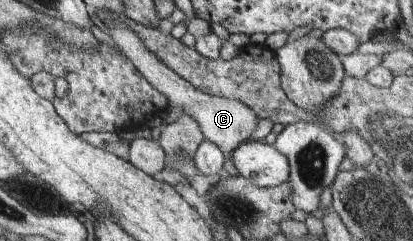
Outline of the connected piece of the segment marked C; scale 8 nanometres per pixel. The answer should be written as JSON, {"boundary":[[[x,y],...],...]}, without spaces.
{"boundary":[[[107,22],[105,25],[109,28],[109,35],[114,39],[117,47],[125,53],[127,59],[138,69],[138,72],[167,98],[168,105],[171,108],[177,107],[177,109],[181,109],[185,114],[191,116],[198,123],[204,139],[216,143],[226,157],[231,157],[232,151],[240,143],[251,139],[251,135],[257,129],[259,114],[247,104],[241,103],[241,100],[225,99],[223,96],[203,93],[193,87],[190,81],[183,79],[160,59],[157,59],[157,56],[143,45],[137,34],[125,24]]]}

